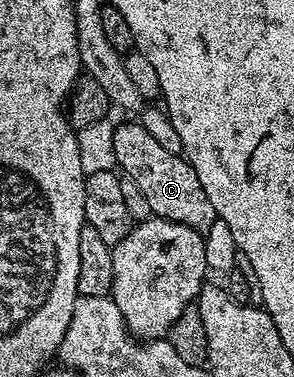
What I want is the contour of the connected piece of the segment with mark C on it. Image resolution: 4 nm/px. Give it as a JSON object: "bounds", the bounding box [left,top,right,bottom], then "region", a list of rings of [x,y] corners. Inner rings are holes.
{"bounds":[114,120,217,232],"region":[[[132,120],[116,126],[114,156],[123,177],[138,184],[139,191],[146,196],[155,217],[186,224],[201,232],[208,232],[212,225],[217,225],[214,204],[210,204],[210,199],[198,181],[198,172],[194,172],[187,158],[174,152],[166,152],[166,148],[155,142],[150,132],[140,126],[139,121]]]}

